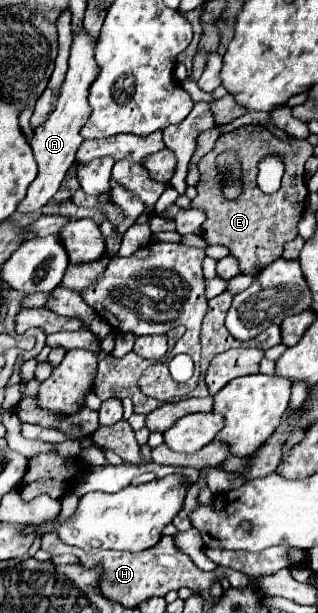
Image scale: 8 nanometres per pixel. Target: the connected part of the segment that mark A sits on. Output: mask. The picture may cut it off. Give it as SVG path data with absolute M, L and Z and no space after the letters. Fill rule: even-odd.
M82 25L76 29L72 53L70 53L70 69L66 73L56 109L42 127L34 129L34 137L30 139L30 145L32 145L32 151L34 151L34 157L38 163L38 177L30 183L24 201L18 205L20 213L30 213L30 211L42 209L48 203L48 199L60 189L60 183L64 181L68 169L72 167L72 163L76 159L76 151L78 151L80 143L84 141L80 131L86 125L86 119L90 117L90 103L88 103L90 83L94 83L94 79L98 77L98 63L94 59L96 43L98 43L98 39L94 39Z

